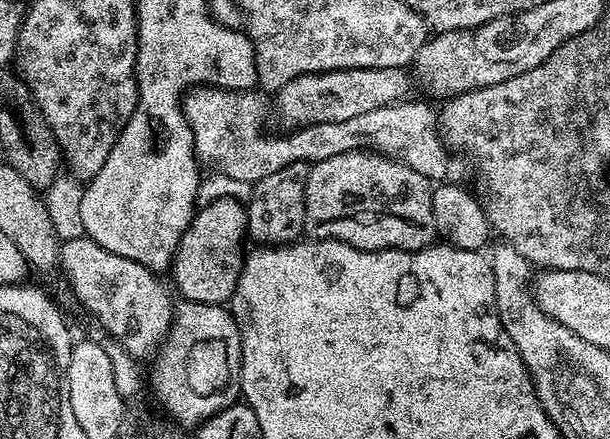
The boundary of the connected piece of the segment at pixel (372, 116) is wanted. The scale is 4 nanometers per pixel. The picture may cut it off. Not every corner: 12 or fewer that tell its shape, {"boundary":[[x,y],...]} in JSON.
{"boundary":[[193,87],[181,110],[203,167],[254,184],[291,162],[371,152],[444,180],[435,111],[260,134],[256,90]]}

